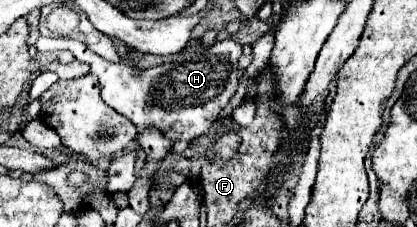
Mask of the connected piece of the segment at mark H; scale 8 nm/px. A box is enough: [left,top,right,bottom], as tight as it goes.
[36,37,242,141]

